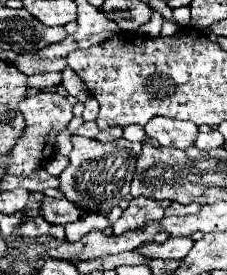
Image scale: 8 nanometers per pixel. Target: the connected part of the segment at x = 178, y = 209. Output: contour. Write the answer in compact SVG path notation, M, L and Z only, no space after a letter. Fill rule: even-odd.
M171 203L171 205L165 209L165 215L191 215L191 213L197 213L199 209L201 209L201 205L197 205L197 203L191 203L191 205Z

